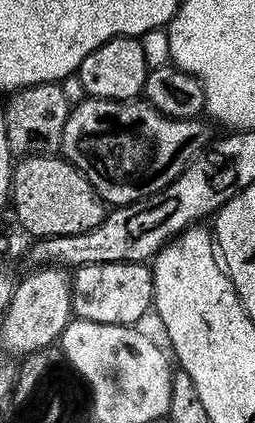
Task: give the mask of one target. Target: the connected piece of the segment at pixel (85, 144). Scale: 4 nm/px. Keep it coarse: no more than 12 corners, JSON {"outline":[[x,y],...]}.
{"outline":[[140,97],[81,100],[60,151],[105,204],[184,172],[199,118]]}

